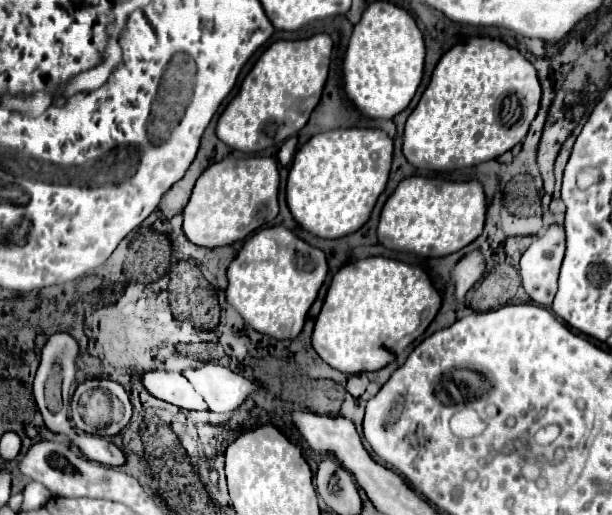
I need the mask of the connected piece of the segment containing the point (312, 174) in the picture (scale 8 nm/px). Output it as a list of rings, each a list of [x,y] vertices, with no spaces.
[[[346,128],[346,130],[330,130],[312,136],[294,156],[288,186],[286,186],[286,202],[292,212],[292,218],[310,234],[320,238],[342,238],[346,234],[356,232],[366,224],[370,212],[384,192],[388,174],[392,164],[392,140],[384,130],[378,128]]]

